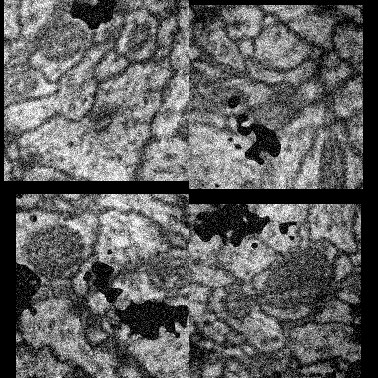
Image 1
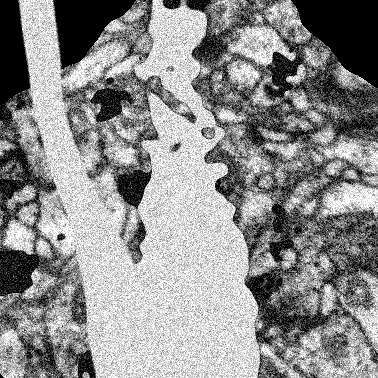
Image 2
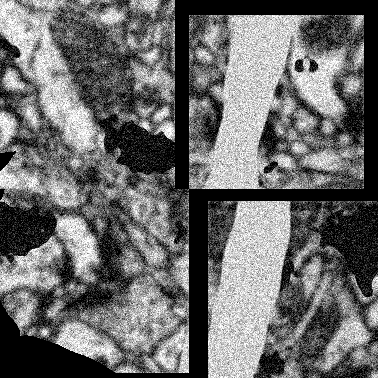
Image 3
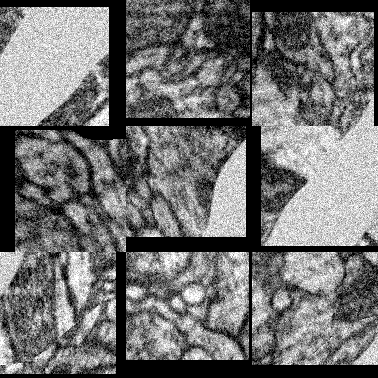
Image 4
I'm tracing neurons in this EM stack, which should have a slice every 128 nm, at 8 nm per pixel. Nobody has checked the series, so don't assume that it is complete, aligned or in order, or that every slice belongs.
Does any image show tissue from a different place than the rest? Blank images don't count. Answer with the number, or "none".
1

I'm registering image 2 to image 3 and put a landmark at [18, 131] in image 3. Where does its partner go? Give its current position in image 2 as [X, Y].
[353, 147]

